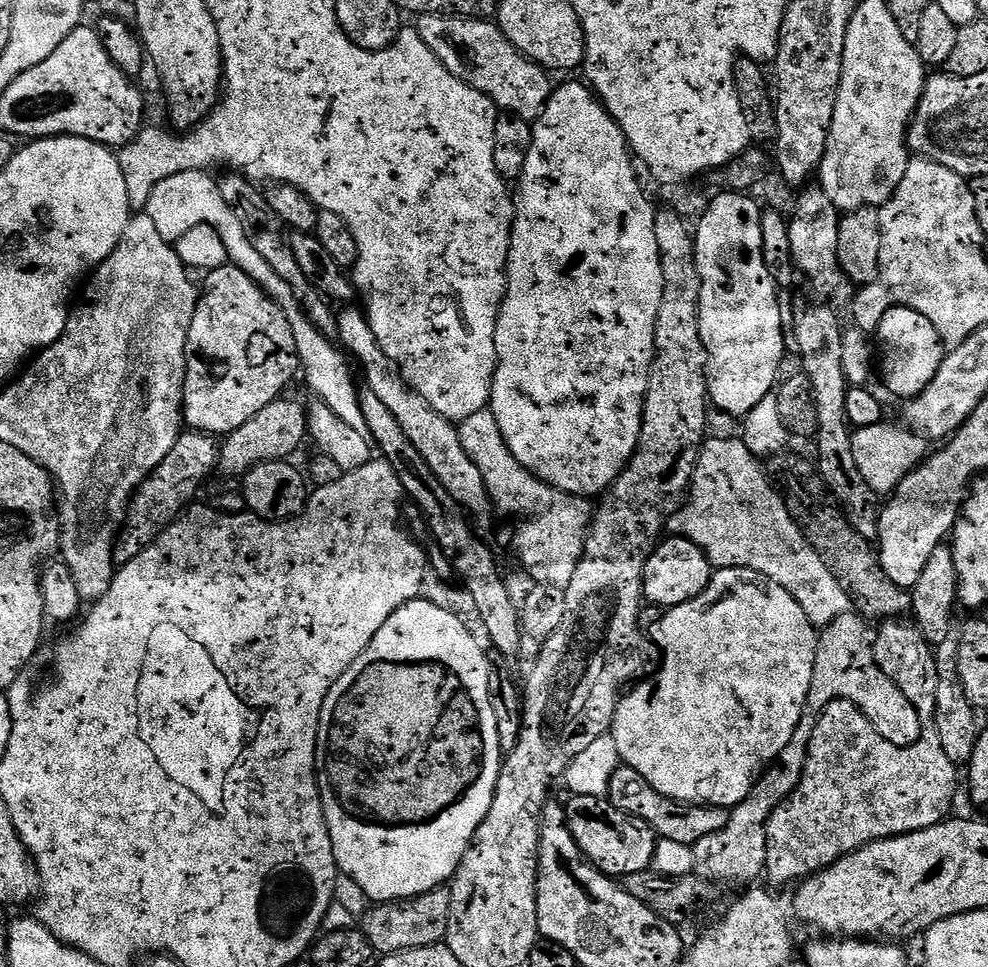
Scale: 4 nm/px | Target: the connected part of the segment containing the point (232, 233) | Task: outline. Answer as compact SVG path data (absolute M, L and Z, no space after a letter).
M187 172L174 174L174 178L166 178L166 182L158 182L158 186L152 188L146 209L150 222L154 222L154 230L158 230L158 234L162 234L162 238L169 242L180 240L182 234L186 234L186 230L194 230L194 226L205 224L218 230L218 234L222 234L222 242L226 242L226 254L230 263L250 274L258 287L286 314L290 330L294 330L294 346L300 359L302 380L304 376L305 382L316 391L315 399L334 410L334 414L338 414L338 418L342 418L342 422L348 423L354 430L358 430L362 438L371 440L370 426L366 426L366 418L362 418L361 389L356 388L349 357L329 337L316 329L314 322L296 299L292 287L282 278L278 278L278 274L270 270L270 264L262 258L262 254L254 250L250 238L246 238L246 230L242 230L242 225L238 222L238 217L231 212L230 206L226 206L219 183L210 177L208 172Z

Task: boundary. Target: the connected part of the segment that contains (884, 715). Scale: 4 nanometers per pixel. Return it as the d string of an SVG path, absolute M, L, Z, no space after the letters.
M855 611L830 622L819 633L816 641L814 678L810 682L810 694L802 718L794 730L794 738L790 738L786 750L778 754L776 763L768 767L750 790L750 794L746 794L741 804L729 811L726 826L714 834L706 834L706 838L692 845L695 875L711 880L717 886L748 886L759 881L756 880L759 876L765 875L766 826L774 810L787 796L794 794L798 782L802 782L814 726L818 726L820 715L835 700L849 700L862 709L864 717L872 723L874 730L878 730L878 734L882 734L886 742L894 742L894 746L912 748L924 737L918 710L876 661L876 632L873 625Z

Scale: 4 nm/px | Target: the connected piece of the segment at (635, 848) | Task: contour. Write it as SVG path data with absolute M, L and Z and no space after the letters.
M603 795L574 796L573 801L566 807L570 832L574 834L574 842L582 850L582 854L598 870L602 870L613 878L623 878L630 874L647 872L653 867L652 859L656 853L656 831L640 816L627 810L615 808Z

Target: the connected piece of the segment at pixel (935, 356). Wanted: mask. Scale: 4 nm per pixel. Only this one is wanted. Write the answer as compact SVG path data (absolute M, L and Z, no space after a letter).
M894 306L882 314L882 322L874 333L874 344L878 349L878 376L884 379L889 394L897 396L900 402L912 400L934 382L934 374L938 374L946 355L934 322L930 322L926 314L918 314L918 310L906 306Z

